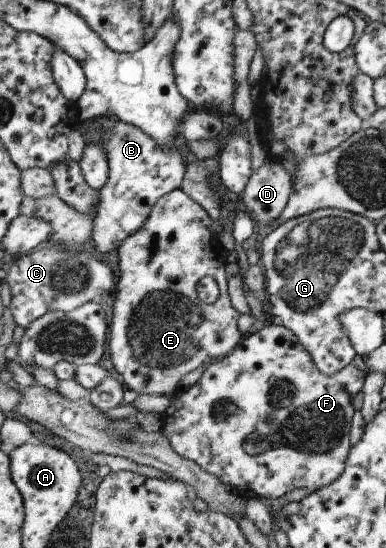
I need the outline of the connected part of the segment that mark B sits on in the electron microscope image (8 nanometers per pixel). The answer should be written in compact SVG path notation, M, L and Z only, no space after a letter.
M90 120L80 122L79 130L87 144L100 143L110 161L109 179L101 188L92 238L94 248L100 254L108 254L118 250L128 237L143 229L155 204L165 194L181 188L188 164L184 164L184 158L180 159L180 152L174 145L159 145L156 139L136 125L116 122L110 131L104 131L99 120Z

